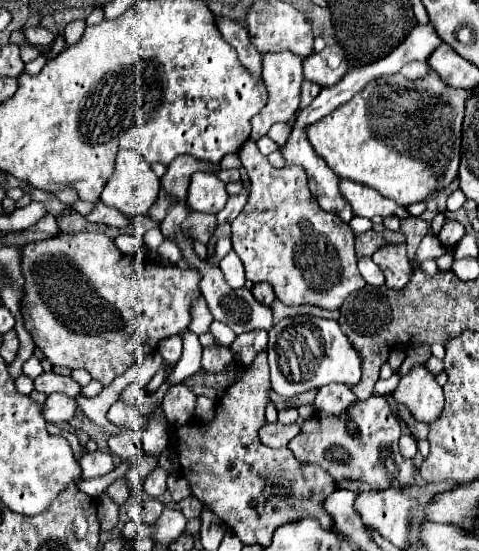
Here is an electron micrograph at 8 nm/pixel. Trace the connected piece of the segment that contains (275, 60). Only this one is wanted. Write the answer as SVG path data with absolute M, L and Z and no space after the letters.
M289 51L283 53L269 53L263 55L263 81L269 89L269 101L261 111L251 119L253 131L250 139L261 139L269 131L273 123L277 121L289 121L297 109L299 109L299 97L301 97L301 83L303 83L303 59L297 55L291 55Z

